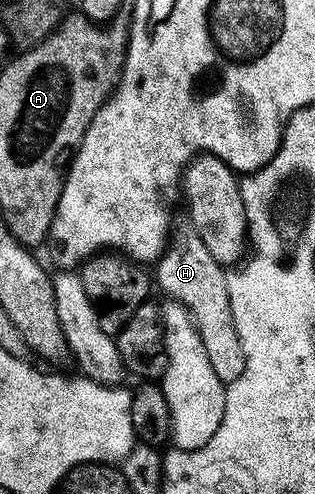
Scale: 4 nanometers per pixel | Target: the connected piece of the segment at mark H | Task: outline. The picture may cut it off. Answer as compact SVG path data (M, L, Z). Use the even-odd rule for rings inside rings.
M191 226L171 232L165 251L157 260L154 271L154 281L168 295L169 300L181 306L190 318L203 351L207 355L215 377L221 384L227 385L240 376L239 347L236 330L232 323L228 296L224 291L224 279L221 266L210 257L209 250L202 244Z

